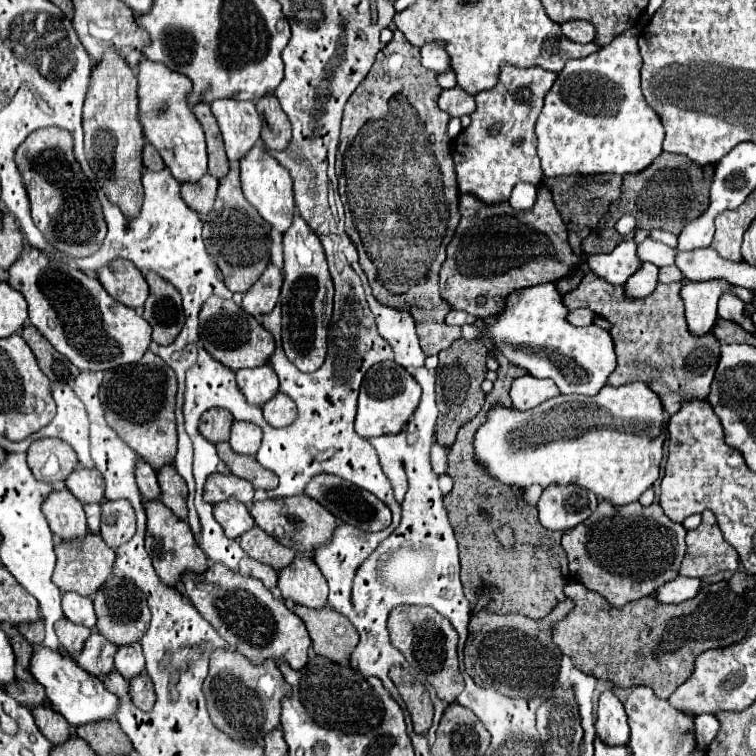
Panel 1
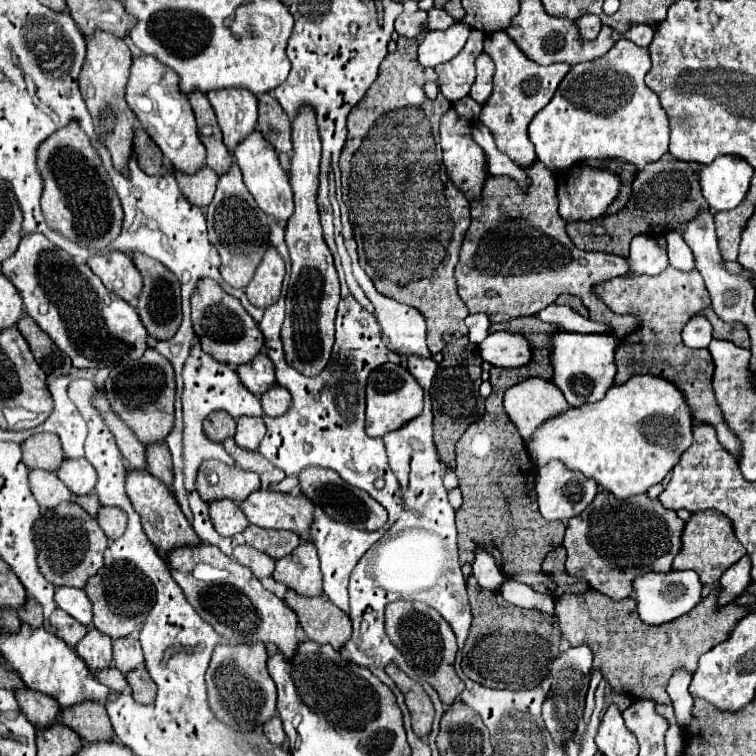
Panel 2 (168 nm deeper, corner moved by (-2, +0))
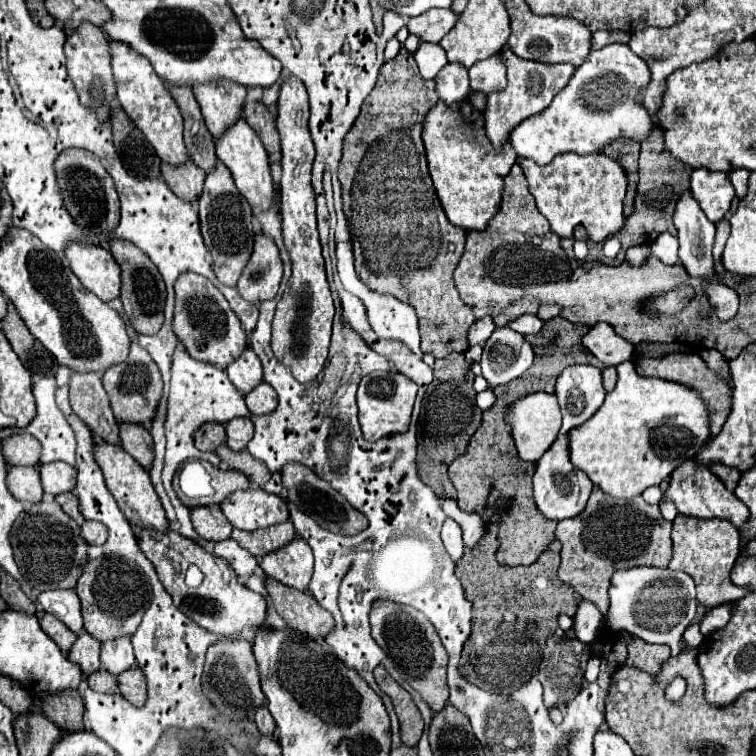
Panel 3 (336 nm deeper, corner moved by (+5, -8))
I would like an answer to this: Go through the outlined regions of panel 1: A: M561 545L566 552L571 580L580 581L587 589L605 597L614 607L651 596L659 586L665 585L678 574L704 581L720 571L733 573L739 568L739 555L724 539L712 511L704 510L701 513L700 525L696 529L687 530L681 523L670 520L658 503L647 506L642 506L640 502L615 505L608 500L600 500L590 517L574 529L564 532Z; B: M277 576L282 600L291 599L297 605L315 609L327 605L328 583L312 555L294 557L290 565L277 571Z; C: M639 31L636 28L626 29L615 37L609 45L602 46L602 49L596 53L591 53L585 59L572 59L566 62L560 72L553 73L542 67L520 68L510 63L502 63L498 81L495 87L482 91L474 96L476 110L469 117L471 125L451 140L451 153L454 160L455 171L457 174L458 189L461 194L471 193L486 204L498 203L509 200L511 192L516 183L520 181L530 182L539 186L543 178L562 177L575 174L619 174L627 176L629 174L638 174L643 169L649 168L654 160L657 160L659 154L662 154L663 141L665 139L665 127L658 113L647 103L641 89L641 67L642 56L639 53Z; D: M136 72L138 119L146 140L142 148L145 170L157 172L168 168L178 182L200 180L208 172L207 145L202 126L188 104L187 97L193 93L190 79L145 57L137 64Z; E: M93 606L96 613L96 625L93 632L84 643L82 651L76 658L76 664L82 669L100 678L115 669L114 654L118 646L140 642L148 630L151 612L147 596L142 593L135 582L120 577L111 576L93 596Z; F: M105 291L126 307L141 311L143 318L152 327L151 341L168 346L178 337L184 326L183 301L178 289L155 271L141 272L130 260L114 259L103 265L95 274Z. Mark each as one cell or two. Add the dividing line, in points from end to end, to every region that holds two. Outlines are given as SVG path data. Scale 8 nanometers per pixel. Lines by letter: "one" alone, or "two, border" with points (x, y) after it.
A: two, border (687, 530), (684, 536), (686, 550), (677, 569), (678, 573)
B: one
C: two, border (557, 74), (543, 99), (543, 104), (533, 126), (536, 137), (536, 151), (543, 177)
D: two, border (146, 141), (157, 151), (166, 167)
E: two, border (94, 629), (106, 638), (117, 646)
F: two, border (143, 272), (143, 277), (148, 285), (148, 293), (141, 311)

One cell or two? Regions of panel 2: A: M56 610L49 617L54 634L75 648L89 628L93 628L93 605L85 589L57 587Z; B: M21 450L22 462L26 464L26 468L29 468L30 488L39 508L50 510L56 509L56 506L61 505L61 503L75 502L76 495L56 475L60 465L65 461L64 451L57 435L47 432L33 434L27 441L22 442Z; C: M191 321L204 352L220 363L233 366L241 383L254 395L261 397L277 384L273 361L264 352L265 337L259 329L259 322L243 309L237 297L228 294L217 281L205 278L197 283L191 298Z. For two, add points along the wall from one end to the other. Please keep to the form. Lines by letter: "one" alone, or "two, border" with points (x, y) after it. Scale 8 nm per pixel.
A: two, border (57, 608), (61, 608), (88, 628)
B: two, border (29, 469), (44, 468), (55, 472)
C: two, border (263, 351), (249, 360), (236, 369)

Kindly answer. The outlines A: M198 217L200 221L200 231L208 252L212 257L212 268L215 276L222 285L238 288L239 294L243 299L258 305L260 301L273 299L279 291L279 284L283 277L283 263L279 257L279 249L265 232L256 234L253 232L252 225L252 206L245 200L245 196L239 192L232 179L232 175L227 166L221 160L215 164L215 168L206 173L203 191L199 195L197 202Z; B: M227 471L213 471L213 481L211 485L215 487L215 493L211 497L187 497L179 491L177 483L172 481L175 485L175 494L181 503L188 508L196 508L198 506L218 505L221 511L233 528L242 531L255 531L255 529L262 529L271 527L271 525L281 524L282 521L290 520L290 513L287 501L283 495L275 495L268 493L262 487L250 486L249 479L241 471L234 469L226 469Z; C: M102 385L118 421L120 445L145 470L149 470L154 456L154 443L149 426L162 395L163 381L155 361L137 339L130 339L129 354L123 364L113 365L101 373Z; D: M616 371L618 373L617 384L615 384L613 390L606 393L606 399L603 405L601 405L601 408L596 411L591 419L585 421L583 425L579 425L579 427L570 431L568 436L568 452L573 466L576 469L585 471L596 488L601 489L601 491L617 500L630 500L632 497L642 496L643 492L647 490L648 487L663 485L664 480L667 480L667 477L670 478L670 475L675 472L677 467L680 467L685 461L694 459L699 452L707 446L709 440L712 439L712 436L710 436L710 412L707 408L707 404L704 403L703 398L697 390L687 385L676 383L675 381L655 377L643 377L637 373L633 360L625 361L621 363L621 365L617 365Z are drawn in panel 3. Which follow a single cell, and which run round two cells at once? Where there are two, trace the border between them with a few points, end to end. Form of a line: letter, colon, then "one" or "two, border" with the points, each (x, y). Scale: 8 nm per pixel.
A: two, border (255, 235), (248, 261), (238, 277), (236, 286)
B: two, border (249, 487), (237, 489), (217, 504)
C: two, border (118, 422), (136, 422), (148, 428)
D: one

